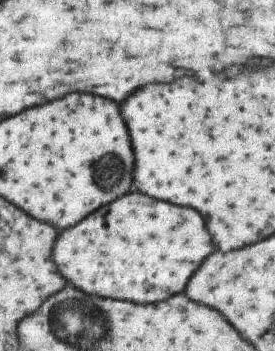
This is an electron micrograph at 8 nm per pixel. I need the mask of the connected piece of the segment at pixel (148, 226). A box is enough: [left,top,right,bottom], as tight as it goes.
[54,194,212,302]

